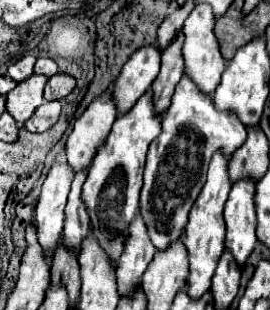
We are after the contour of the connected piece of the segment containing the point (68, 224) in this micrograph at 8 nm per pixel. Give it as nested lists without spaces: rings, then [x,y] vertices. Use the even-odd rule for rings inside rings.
[[[87,169],[79,171],[73,179],[73,187],[69,193],[69,201],[65,207],[65,229],[63,229],[63,243],[79,249],[81,239],[85,239],[89,231],[89,213],[85,209],[85,203],[81,199],[83,193],[83,183],[85,183]]]

